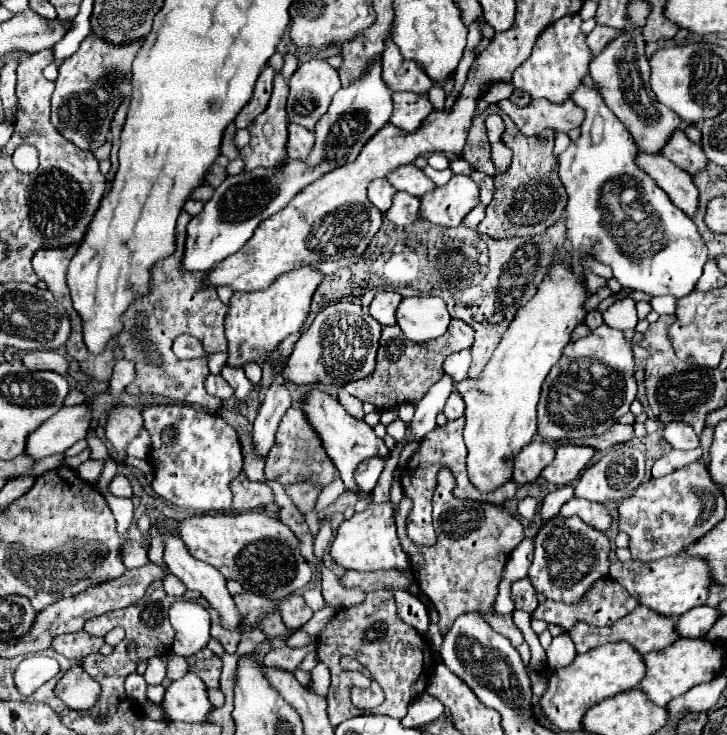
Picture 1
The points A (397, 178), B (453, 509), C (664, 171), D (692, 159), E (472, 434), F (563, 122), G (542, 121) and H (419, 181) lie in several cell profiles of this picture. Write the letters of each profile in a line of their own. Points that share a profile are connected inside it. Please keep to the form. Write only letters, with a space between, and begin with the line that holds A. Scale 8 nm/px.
A H
B
C
D
E
F G

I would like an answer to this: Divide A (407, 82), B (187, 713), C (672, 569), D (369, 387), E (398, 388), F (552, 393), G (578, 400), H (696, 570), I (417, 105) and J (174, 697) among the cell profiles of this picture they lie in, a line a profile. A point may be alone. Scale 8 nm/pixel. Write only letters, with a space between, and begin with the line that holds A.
A
B J
C H
D E
F G
I

